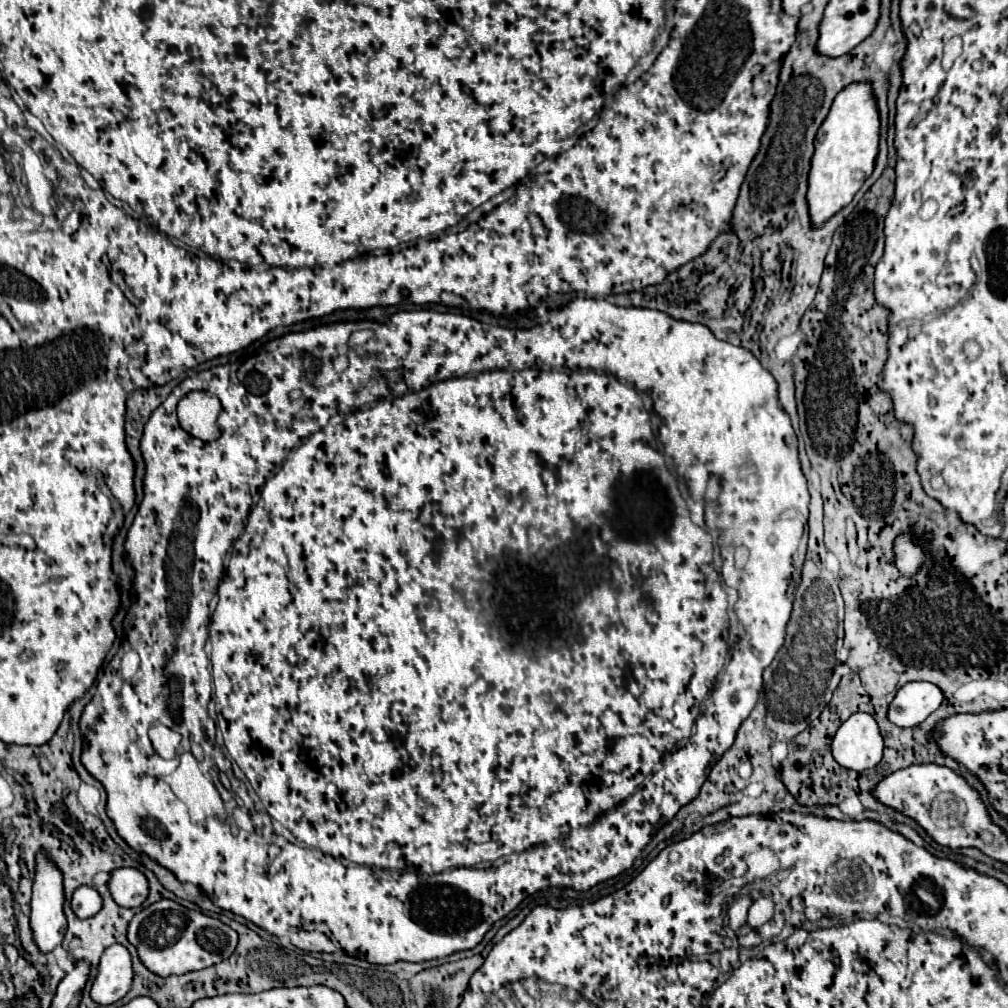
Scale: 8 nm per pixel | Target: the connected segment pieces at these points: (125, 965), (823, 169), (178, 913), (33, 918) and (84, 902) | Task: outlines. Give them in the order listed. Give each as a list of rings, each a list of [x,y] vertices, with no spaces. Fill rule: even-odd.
[[[110,945],[98,963],[98,975],[94,979],[90,997],[98,1005],[112,1005],[120,1001],[132,985],[130,953],[122,945]]]
[[[848,85],[848,89],[842,89],[836,95],[830,113],[818,129],[814,141],[816,149],[810,161],[806,193],[810,225],[814,229],[822,227],[832,215],[846,207],[854,199],[862,183],[870,177],[874,159],[878,155],[878,131],[880,117],[876,99],[872,97],[872,89],[868,89],[868,85]]]
[[[160,899],[138,911],[128,925],[128,941],[136,947],[140,961],[158,977],[200,971],[228,959],[238,943],[234,929],[200,911],[182,907],[176,901]]]
[[[38,853],[38,865],[36,865],[36,879],[32,889],[32,915],[30,915],[30,929],[34,933],[34,943],[38,945],[40,953],[50,953],[54,947],[58,947],[66,933],[66,917],[62,911],[64,903],[64,891],[62,891],[62,873],[48,861],[44,853]]]
[[[78,887],[72,895],[72,911],[78,919],[86,919],[96,915],[102,909],[102,901],[96,889],[92,887]]]

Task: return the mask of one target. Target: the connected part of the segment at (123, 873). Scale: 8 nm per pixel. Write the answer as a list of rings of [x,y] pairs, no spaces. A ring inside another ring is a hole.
[[[134,867],[114,869],[110,873],[108,889],[120,907],[140,907],[148,897],[148,881]]]

